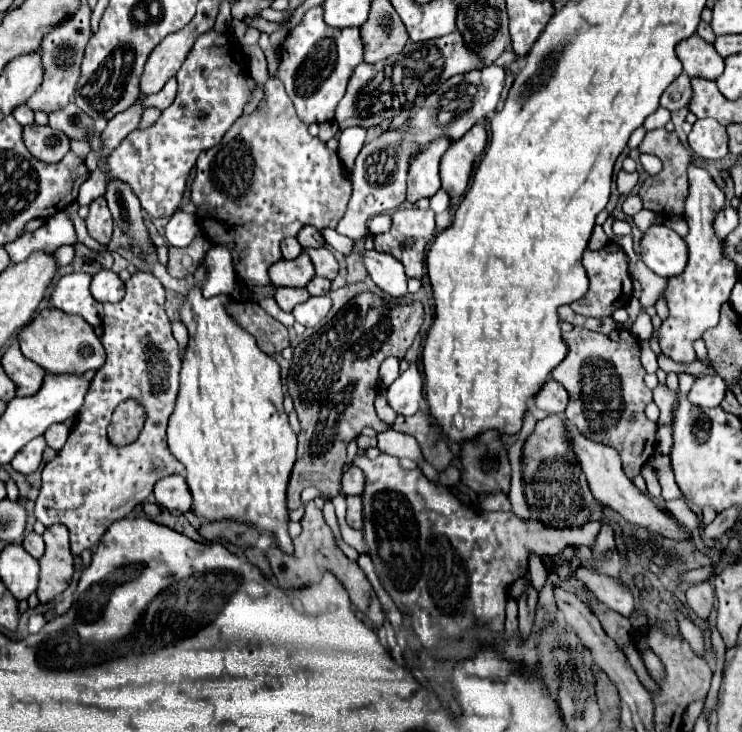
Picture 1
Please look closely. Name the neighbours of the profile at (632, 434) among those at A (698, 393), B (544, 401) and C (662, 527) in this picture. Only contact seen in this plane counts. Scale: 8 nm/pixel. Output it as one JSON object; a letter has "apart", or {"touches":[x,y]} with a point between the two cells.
{"A":"apart","B":{"touches":[564,388]},"C":{"touches":[604,444]}}

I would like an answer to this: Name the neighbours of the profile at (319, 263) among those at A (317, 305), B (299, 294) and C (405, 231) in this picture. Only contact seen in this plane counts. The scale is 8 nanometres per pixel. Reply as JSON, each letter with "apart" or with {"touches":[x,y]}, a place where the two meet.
{"A":"apart","B":"apart","C":"apart"}

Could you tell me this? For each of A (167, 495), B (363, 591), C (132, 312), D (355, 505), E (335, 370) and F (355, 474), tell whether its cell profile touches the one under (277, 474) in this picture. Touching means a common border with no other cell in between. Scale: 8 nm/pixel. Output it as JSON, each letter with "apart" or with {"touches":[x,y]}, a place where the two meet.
{"A":{"touches":[189,491]},"B":{"touches":[280,547]},"C":{"touches":[168,419]},"D":"apart","E":{"touches":[290,473]},"F":"apart"}

